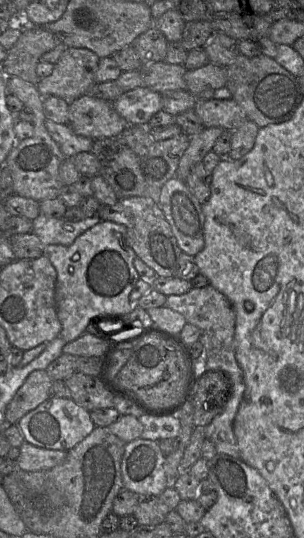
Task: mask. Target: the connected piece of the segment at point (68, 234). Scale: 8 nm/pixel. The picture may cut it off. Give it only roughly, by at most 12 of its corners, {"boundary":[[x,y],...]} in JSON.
{"boundary":[[39,214],[32,233],[44,246],[68,246],[100,221],[69,221]]}

